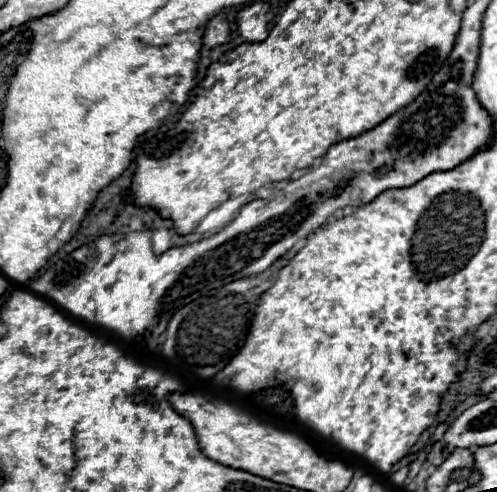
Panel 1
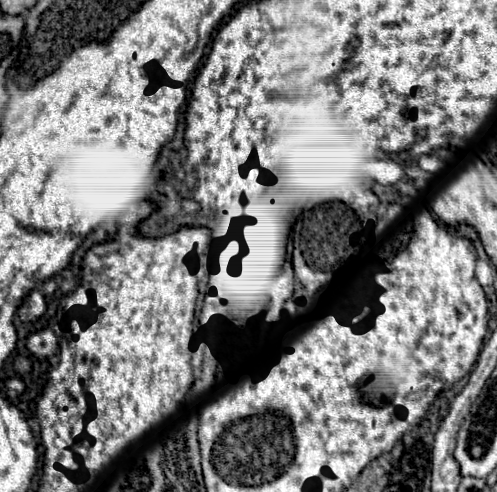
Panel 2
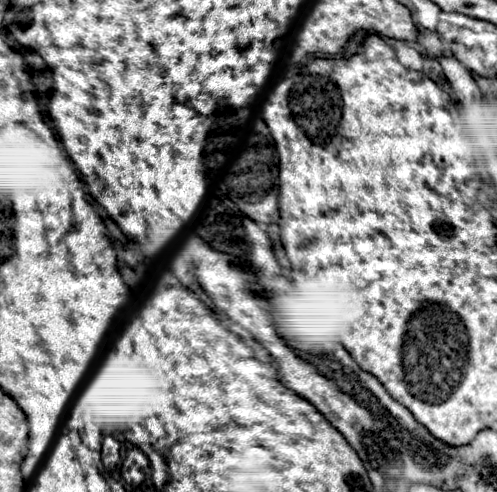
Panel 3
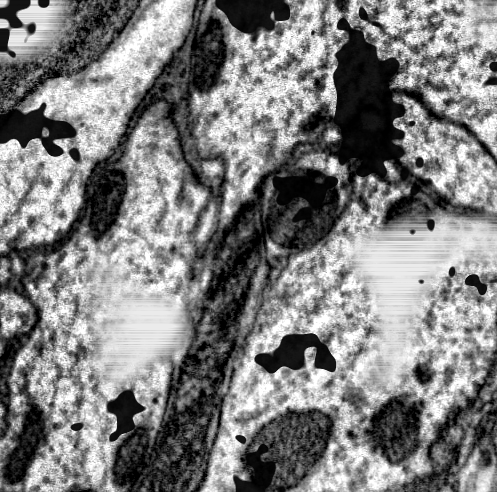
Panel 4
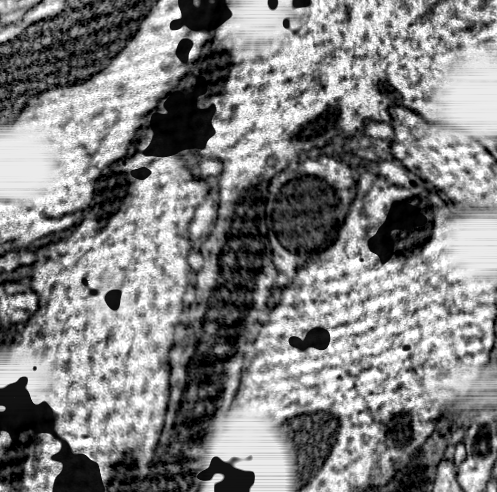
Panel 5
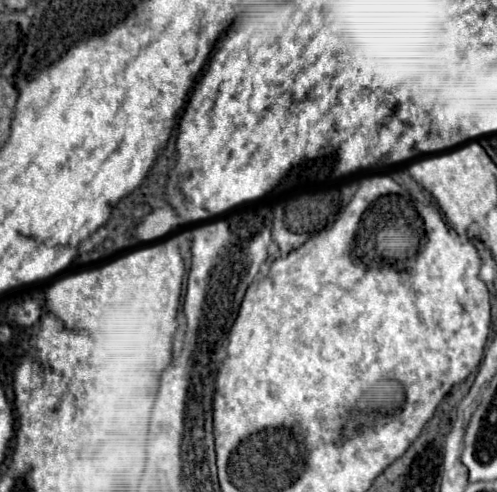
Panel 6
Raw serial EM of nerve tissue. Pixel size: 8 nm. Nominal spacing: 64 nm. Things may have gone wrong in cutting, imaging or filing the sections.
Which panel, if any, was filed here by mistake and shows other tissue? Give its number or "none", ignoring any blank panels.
none

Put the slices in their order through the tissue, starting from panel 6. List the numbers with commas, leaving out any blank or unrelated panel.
6, 2, 3, 1, 5, 4

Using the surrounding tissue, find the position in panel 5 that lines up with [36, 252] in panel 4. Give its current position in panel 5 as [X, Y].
[41, 240]

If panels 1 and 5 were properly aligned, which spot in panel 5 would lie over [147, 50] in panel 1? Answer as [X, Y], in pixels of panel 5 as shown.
[20, 209]

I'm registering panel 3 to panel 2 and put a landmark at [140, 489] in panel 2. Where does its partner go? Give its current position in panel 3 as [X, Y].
[399, 476]

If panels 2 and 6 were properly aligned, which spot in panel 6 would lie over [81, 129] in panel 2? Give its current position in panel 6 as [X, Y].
[78, 134]

